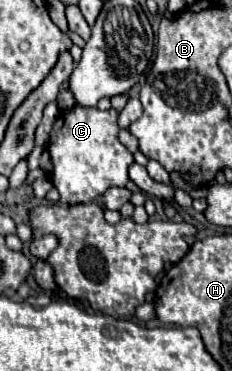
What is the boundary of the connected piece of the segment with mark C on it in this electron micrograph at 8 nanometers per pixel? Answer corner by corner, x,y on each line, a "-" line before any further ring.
75,106
55,120
47,148
53,162
51,180
63,204
93,202
107,188
129,182
127,168
133,164
133,154
119,142
117,116
119,112
113,108
101,112
97,108

